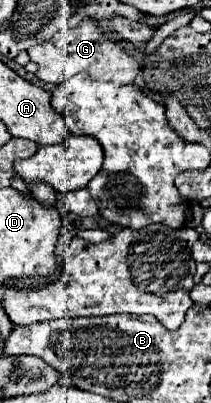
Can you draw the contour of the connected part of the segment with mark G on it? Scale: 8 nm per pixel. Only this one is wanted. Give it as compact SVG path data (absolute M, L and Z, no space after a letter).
M85 19L77 29L63 29L55 33L47 43L41 43L39 47L31 47L31 51L27 53L33 59L33 63L39 65L35 75L45 83L55 83L55 85L63 83L63 75L71 77L79 71L85 71L99 81L127 85L127 83L133 83L135 75L141 69L141 65L131 55L127 55L119 43L103 35L103 31L97 27L93 19Z

